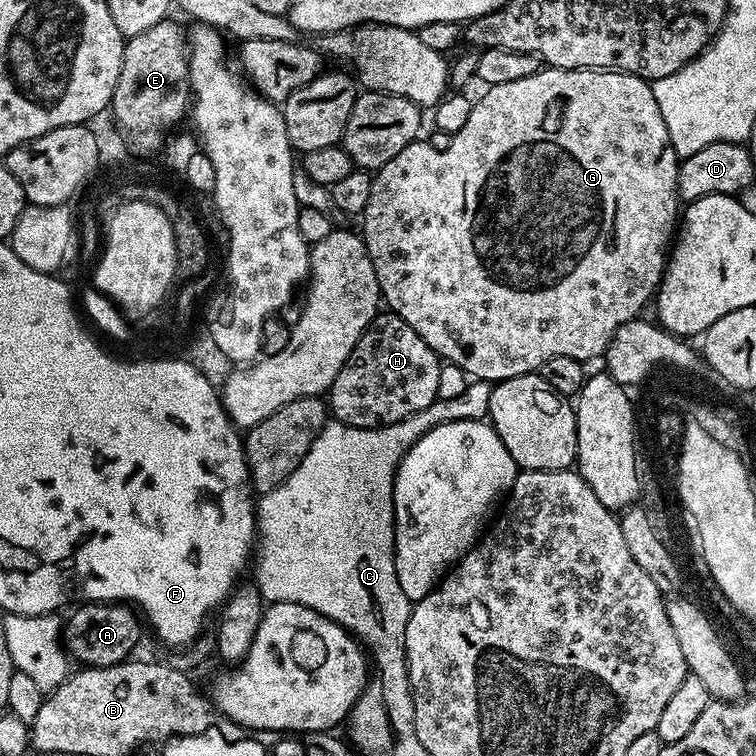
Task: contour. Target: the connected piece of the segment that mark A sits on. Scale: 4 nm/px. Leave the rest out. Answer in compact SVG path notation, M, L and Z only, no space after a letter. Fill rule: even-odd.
M84 602L76 607L71 609L72 617L63 621L62 647L75 663L77 660L77 665L105 668L122 664L135 653L132 651L140 640L141 617L127 603Z

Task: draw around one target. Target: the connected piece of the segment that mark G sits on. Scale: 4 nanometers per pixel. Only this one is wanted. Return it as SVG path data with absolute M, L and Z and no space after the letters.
M544 66L540 71L530 74L526 78L518 78L518 82L494 84L485 92L488 93L480 101L477 99L473 103L470 118L466 118L466 126L462 126L462 130L452 133L452 141L447 150L439 152L434 150L434 146L417 138L410 146L406 146L406 150L394 154L394 158L390 158L390 162L386 162L386 166L375 169L370 186L370 202L366 202L366 210L362 213L362 221L364 220L362 235L366 250L370 254L370 262L374 266L374 274L378 278L380 295L386 308L388 304L387 311L393 316L402 318L402 322L406 322L406 326L410 326L410 330L414 330L414 334L418 334L418 338L422 338L422 342L426 342L426 346L430 346L430 350L434 350L441 361L460 367L472 380L499 382L535 373L546 362L550 362L550 358L574 358L581 362L589 362L588 360L594 359L595 356L596 359L603 357L616 331L626 322L637 319L643 313L640 311L647 304L649 307L650 301L655 297L660 281L664 279L666 257L669 255L670 245L673 243L674 233L678 228L678 213L681 211L682 201L676 190L680 160L670 142L666 122L662 122L658 102L654 102L651 83L643 80L642 77L629 72L610 72L598 68L549 68Z

